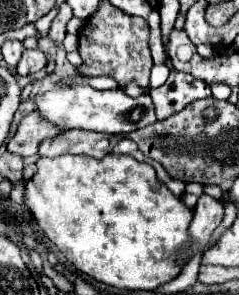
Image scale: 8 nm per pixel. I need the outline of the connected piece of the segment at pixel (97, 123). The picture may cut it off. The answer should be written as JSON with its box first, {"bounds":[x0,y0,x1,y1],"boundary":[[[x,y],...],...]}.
{"bounds":[35,85,155,135],"boundary":[[[83,85],[39,93],[35,97],[35,111],[45,121],[57,125],[59,131],[85,129],[85,131],[97,131],[97,133],[107,133],[107,135],[125,135],[125,133],[131,133],[131,131],[137,131],[155,123],[155,109],[149,95],[141,95],[133,99],[121,89],[95,91]]]}

